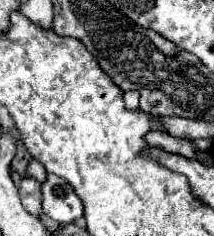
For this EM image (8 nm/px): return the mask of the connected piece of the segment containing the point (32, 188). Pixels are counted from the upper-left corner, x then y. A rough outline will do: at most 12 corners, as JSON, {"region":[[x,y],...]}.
{"region":[[22,178],[22,206],[42,216],[42,184]]}

